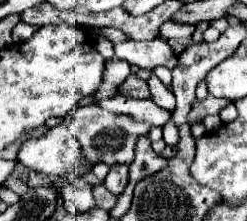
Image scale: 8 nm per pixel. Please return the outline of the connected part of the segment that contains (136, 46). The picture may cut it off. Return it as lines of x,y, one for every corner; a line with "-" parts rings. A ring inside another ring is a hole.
153,39
153,41
125,41
125,43
115,43
115,55
119,59
125,59
129,65
153,71
155,67
163,65
167,69
177,67
179,55
167,45
163,39

